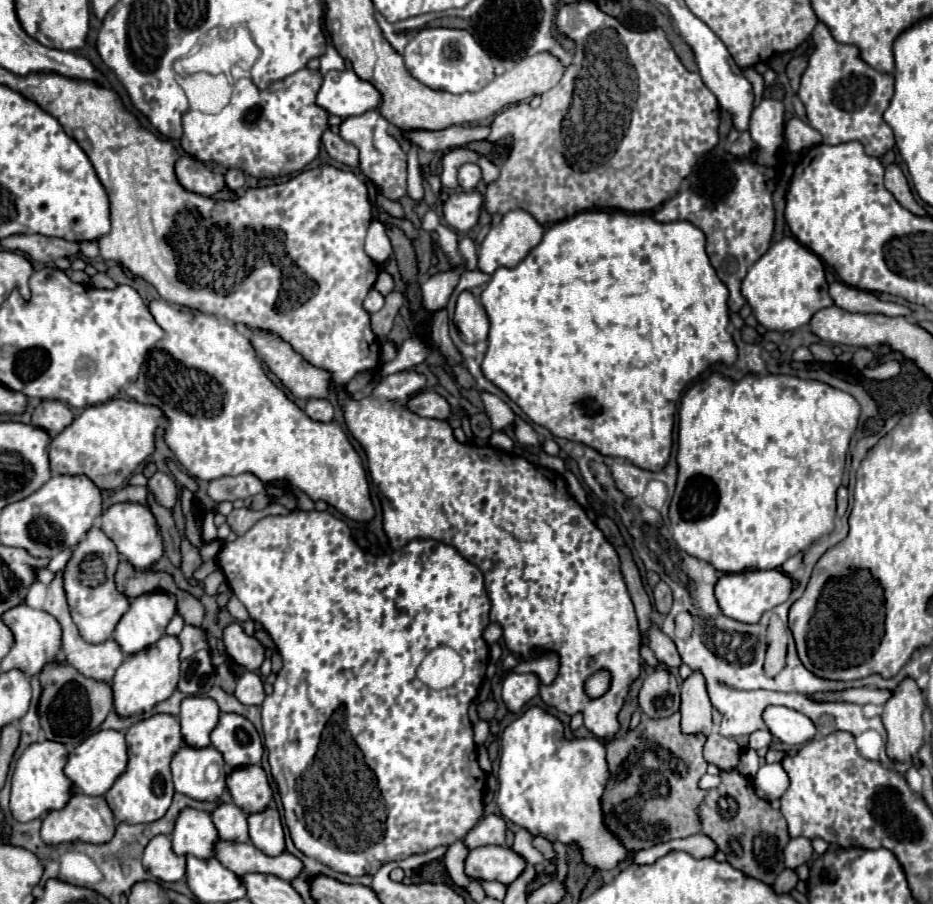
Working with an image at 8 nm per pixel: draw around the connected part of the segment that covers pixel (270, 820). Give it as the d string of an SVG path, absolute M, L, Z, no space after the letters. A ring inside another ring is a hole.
M269 807L259 815L249 815L247 821L249 821L251 841L257 849L261 849L271 857L285 853L285 833L281 817L275 807Z

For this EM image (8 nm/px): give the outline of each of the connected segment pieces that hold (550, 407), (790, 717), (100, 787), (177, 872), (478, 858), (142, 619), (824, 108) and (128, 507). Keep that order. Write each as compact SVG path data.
M583 211L569 219L551 225L541 243L517 267L499 267L487 287L481 293L481 305L489 317L487 353L481 363L481 371L487 381L497 385L521 411L537 425L549 429L555 437L563 437L575 443L589 445L601 455L629 459L637 467L649 471L661 471L669 461L673 447L673 423L675 423L675 401L683 389L713 363L733 365L737 359L737 347L727 331L729 307L727 287L715 275L705 253L705 235L689 221L659 223L649 213L627 213L627 211Z
M767 707L763 711L763 721L771 735L787 745L801 745L815 737L815 725L811 719L789 707Z
M97 731L91 737L87 737L79 747L75 747L69 755L69 761L65 765L65 775L73 781L75 789L83 795L105 795L113 783L119 779L119 775L127 767L127 745L125 735L119 731Z
M157 835L149 841L143 853L143 867L163 883L175 883L185 877L185 857L173 853L167 835Z
M477 847L469 851L465 861L465 873L471 879L487 879L499 881L503 885L511 885L527 867L527 861L511 851L509 847Z
M141 595L139 599L131 601L129 611L117 623L113 639L117 641L117 645L121 647L125 655L135 655L165 635L165 627L173 619L175 613L177 613L175 599L171 599L171 595Z
M821 21L813 29L813 41L815 51L809 57L799 87L799 99L807 109L809 125L823 135L823 143L827 145L859 141L867 155L881 157L895 145L893 131L883 121L883 107L891 101L893 75L869 67L855 45L837 43Z
M115 503L103 511L99 527L115 543L121 557L125 557L137 571L149 571L163 555L161 531L155 523L153 513L139 503Z

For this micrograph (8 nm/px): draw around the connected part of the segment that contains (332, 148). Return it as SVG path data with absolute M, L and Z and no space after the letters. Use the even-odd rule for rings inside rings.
M329 129L323 133L323 147L325 147L325 151L329 153L329 157L333 161L343 163L343 165L347 165L351 169L357 169L357 165L359 165L357 149L351 143L343 141L339 135L331 133Z

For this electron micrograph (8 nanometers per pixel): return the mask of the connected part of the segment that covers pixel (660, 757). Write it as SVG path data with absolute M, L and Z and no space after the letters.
M679 713L663 719L645 715L635 729L621 733L607 743L611 779L601 797L603 821L629 853L699 833L699 817L695 811L703 801L705 791L697 787L697 781L707 771L703 745L703 733L685 735L681 731Z

